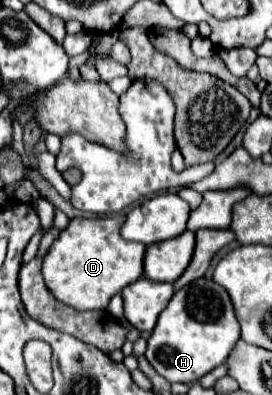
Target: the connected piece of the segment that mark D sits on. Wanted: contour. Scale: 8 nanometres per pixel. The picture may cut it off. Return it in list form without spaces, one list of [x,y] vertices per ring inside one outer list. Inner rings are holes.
[[[125,215],[75,217],[59,233],[41,267],[45,285],[59,303],[79,311],[107,309],[113,295],[143,275],[145,245],[125,241],[119,235],[123,221]]]

